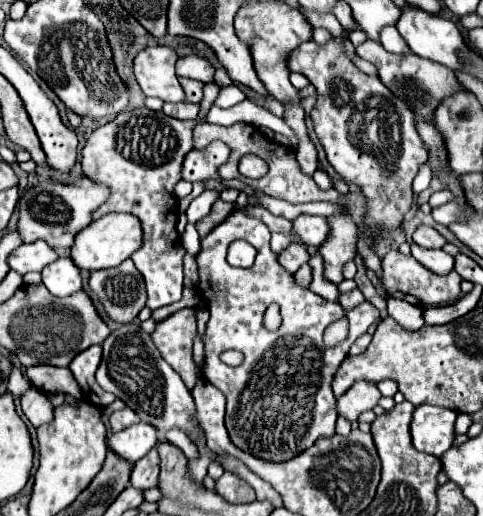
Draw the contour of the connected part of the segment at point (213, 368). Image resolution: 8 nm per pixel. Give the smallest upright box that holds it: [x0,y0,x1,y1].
[196,207,380,461]

